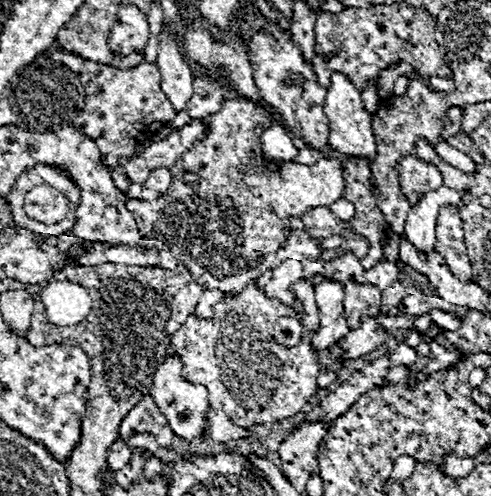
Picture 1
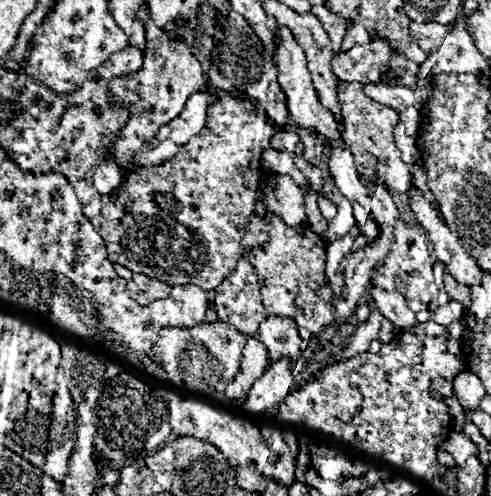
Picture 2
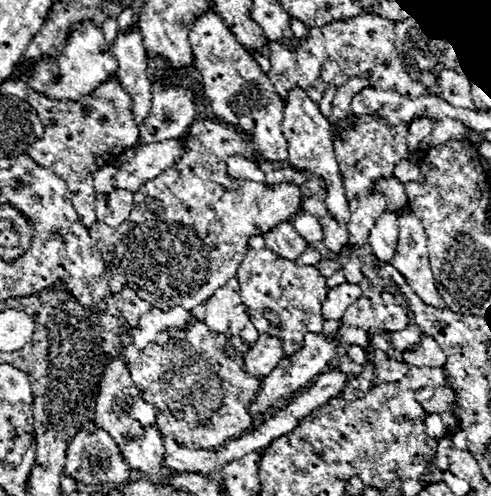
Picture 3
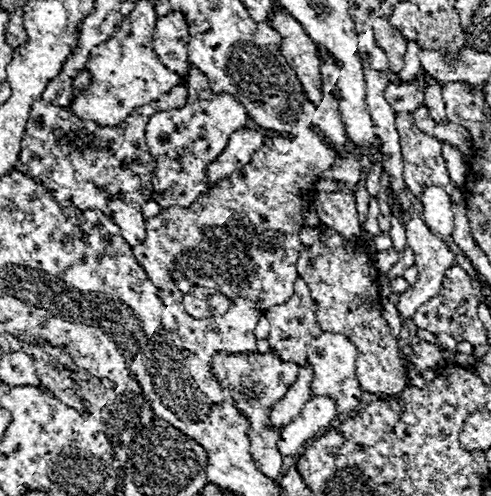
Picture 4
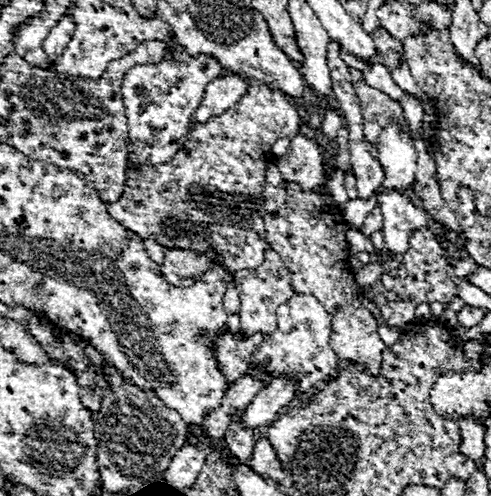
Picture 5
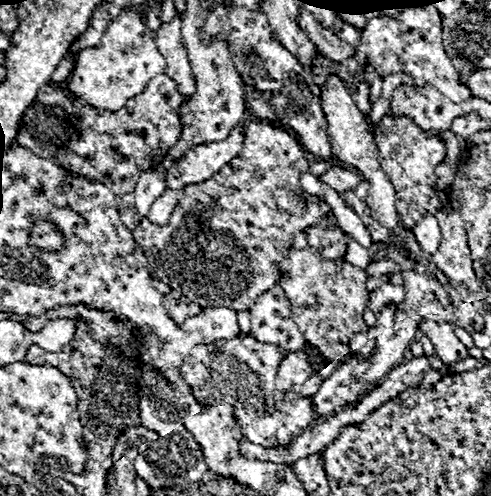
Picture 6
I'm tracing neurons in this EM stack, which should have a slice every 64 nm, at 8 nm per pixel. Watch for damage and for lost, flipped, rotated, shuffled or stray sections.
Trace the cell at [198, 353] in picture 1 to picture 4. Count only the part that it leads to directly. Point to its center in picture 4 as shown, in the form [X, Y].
[257, 382]

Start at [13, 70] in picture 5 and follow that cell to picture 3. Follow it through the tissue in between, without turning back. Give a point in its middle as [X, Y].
[80, 137]

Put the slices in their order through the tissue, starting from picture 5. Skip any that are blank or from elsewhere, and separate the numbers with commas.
5, 4, 2, 6, 3, 1

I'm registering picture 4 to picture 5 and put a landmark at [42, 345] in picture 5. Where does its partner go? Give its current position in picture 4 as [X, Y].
[58, 388]

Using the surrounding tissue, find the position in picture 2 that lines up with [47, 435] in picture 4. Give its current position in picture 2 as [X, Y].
[26, 372]

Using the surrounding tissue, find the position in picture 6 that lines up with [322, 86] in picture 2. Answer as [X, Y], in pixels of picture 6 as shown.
[365, 118]

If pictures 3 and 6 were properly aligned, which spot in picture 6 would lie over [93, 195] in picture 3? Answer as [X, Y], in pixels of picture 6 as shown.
[137, 199]

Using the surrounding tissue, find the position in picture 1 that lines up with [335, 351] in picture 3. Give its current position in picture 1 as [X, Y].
[392, 333]

